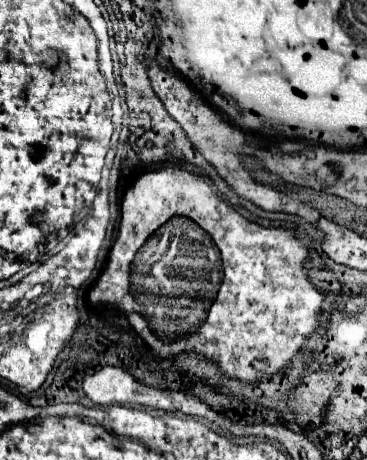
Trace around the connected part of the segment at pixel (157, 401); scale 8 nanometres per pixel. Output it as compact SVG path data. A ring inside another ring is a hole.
M104 366L100 370L96 370L94 374L88 374L84 378L84 392L86 396L96 404L96 406L126 406L126 404L138 404L138 406L148 406L160 412L182 412L186 416L196 416L196 418L204 418L212 424L218 426L218 420L222 414L214 412L212 408L208 408L206 404L202 404L198 398L184 394L184 392L170 392L170 390L158 390L158 388L146 388L142 384L138 384L126 370L122 368L114 368L114 366Z

